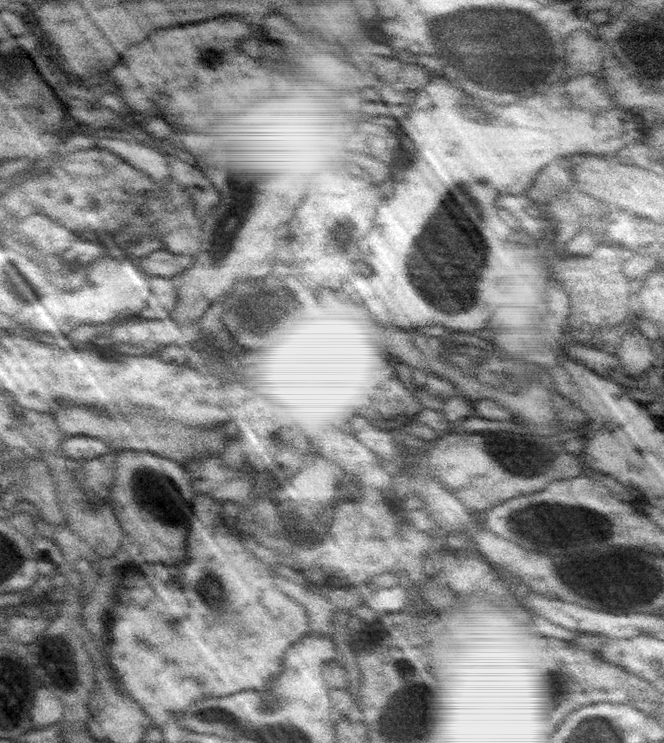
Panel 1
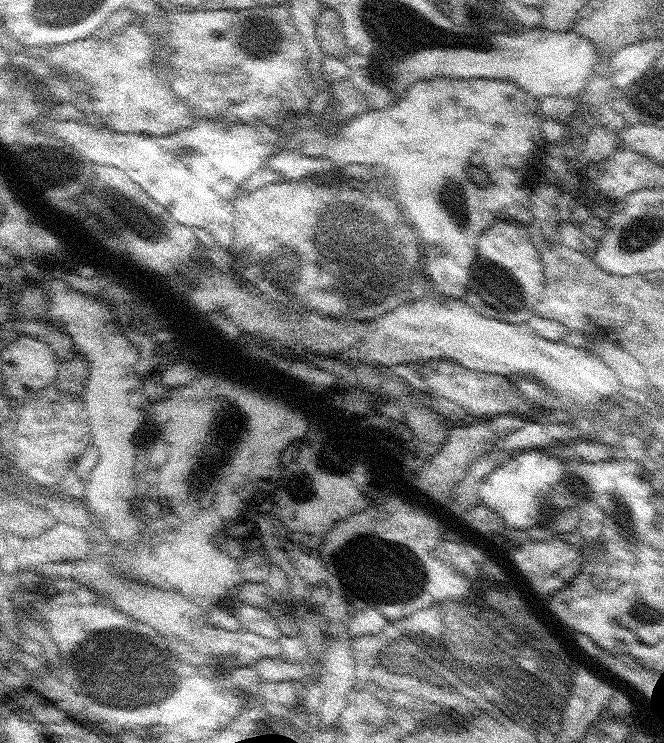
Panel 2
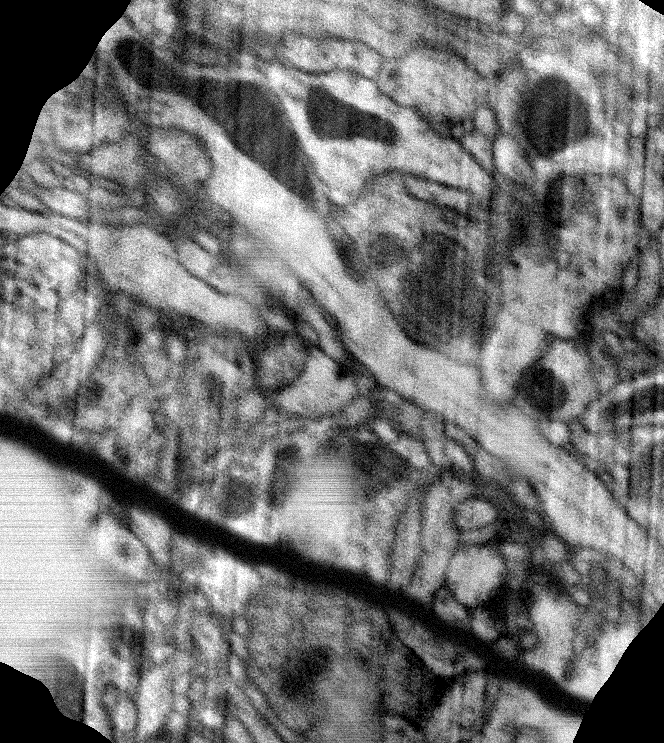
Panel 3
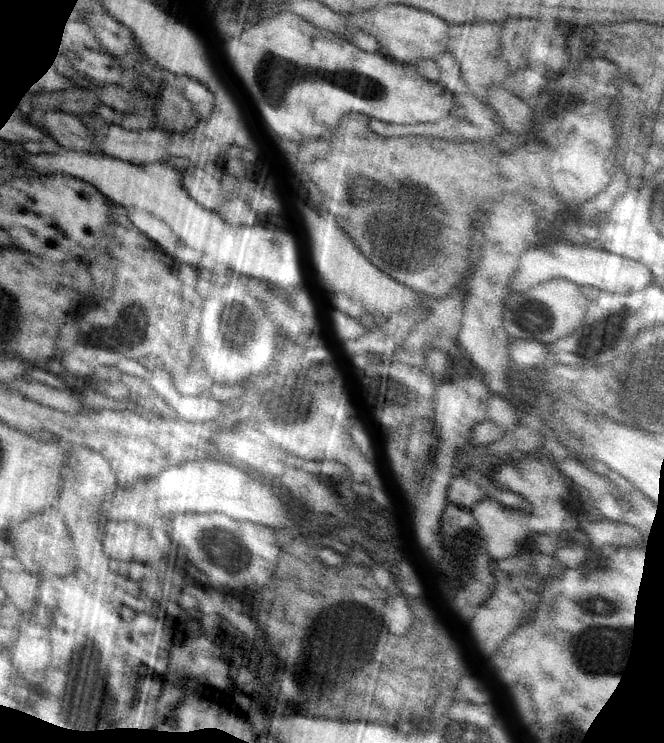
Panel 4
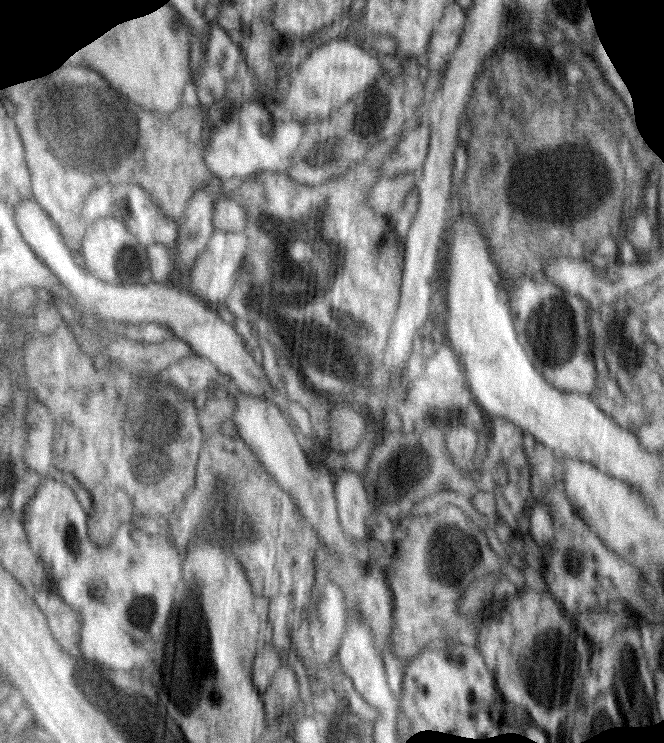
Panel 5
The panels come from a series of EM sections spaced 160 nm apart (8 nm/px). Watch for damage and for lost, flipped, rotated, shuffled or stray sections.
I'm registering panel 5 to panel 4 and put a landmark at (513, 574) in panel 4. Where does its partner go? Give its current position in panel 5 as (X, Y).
(320, 94)

